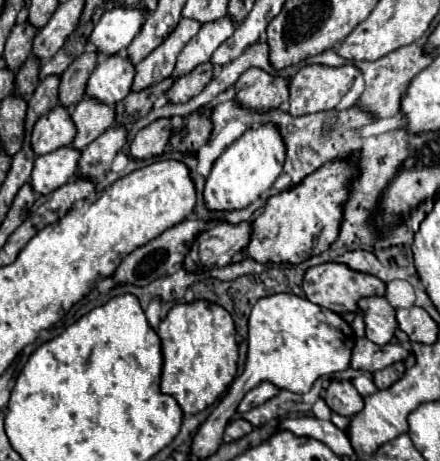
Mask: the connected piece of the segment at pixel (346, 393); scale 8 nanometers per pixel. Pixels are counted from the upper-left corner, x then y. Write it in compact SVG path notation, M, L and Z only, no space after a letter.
M335 381L325 391L325 403L333 413L353 417L363 409L363 397L351 385L351 381Z

